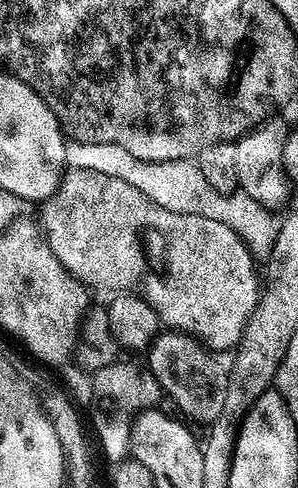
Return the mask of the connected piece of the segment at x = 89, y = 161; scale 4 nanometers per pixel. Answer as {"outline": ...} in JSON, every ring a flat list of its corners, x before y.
{"outline":[[68,141,65,146,65,162,70,169,87,169,93,173,106,174,108,177,128,182,157,205,171,210,172,213,195,214,229,226,235,234,239,234,241,240,248,246,249,252,258,261,267,260,274,250,279,230,278,219,274,218,276,215,240,190,231,195,219,194,208,185,207,178,203,177,203,172,199,170,194,159,149,163,135,158,133,154,120,149,119,146]]}

